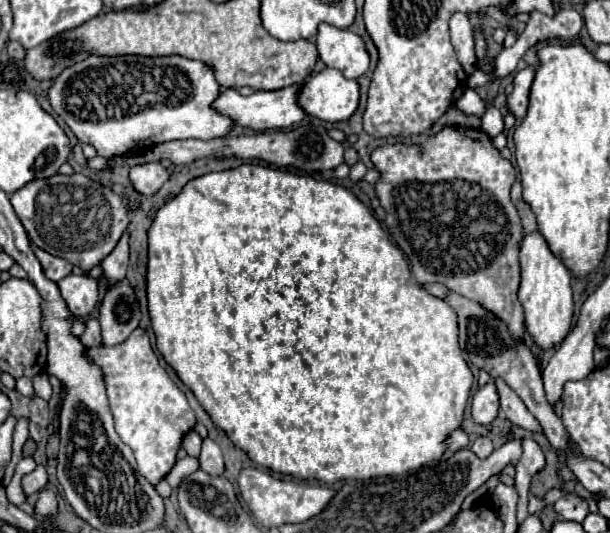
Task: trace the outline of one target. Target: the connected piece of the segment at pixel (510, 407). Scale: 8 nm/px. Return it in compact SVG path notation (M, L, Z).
M495 379L497 383L497 391L499 391L499 399L501 399L501 415L505 419L509 419L511 423L533 431L533 433L541 433L541 425L539 421L527 411L525 403L519 399L519 395L503 381L503 379Z

